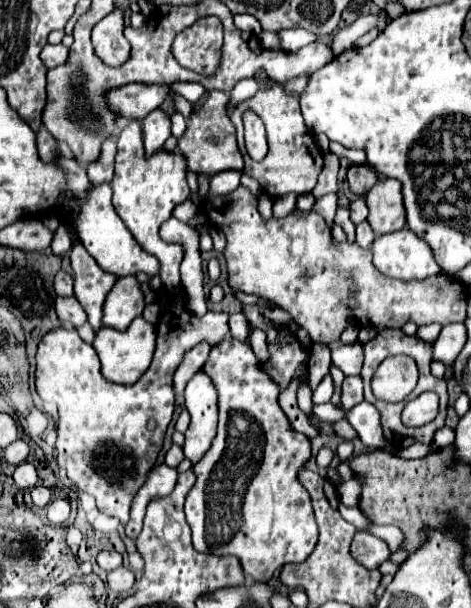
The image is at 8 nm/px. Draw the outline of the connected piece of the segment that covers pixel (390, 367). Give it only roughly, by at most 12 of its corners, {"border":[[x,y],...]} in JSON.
{"border":[[411,357],[385,359],[371,385],[377,399],[403,401],[417,385]]}

